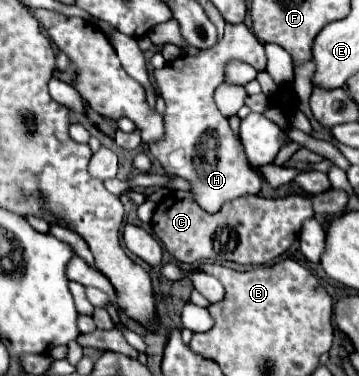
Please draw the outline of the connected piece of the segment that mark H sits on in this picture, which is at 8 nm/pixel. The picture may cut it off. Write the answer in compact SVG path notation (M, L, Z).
M227 24L223 40L213 48L201 50L197 56L181 56L153 72L155 88L163 96L167 108L163 114L165 136L151 142L149 152L169 176L185 178L191 184L189 192L193 200L197 200L209 214L219 212L221 204L229 200L259 194L263 186L263 176L249 164L239 136L231 132L227 118L219 112L213 100L217 86L223 82L225 64L235 58L251 64L257 72L267 68L265 48L245 24Z

